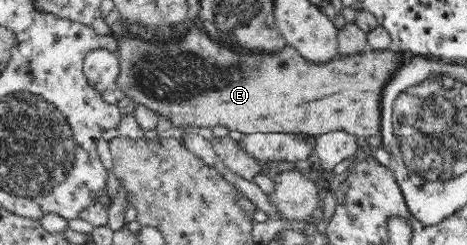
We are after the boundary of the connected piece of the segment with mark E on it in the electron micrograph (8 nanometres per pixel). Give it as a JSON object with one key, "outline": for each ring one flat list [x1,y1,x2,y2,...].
{"outline":[[194,28,184,35,182,40,177,43,163,42,150,44,136,39,124,39,120,44,119,56,121,71,118,75,115,88,119,89,123,96,131,99,135,105,144,104,151,108,156,115,162,114,166,118,170,118,174,126,193,126,194,129,213,126,226,126,230,130,238,130,244,134,252,133,272,133,272,132,291,132,292,134,307,134,307,136,320,136,336,130,343,130,349,132,354,136,366,137,376,136,381,134,381,100,383,99,384,87,387,87,387,82,395,75,395,72,401,67,403,63,404,53,396,48,386,49,383,51,368,50,352,56,336,57,327,63,314,63,302,56,291,46,286,45,280,52,272,53,248,53,244,49,241,52,227,50,226,47,216,43,214,39,210,39,204,31]]}

